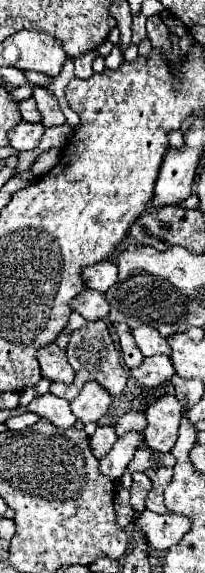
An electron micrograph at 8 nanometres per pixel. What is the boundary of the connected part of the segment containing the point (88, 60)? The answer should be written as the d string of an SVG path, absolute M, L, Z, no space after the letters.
M87 51L85 55L81 55L81 59L75 59L75 77L81 77L81 79L87 79L93 75L93 59L97 57L99 53L97 51Z

